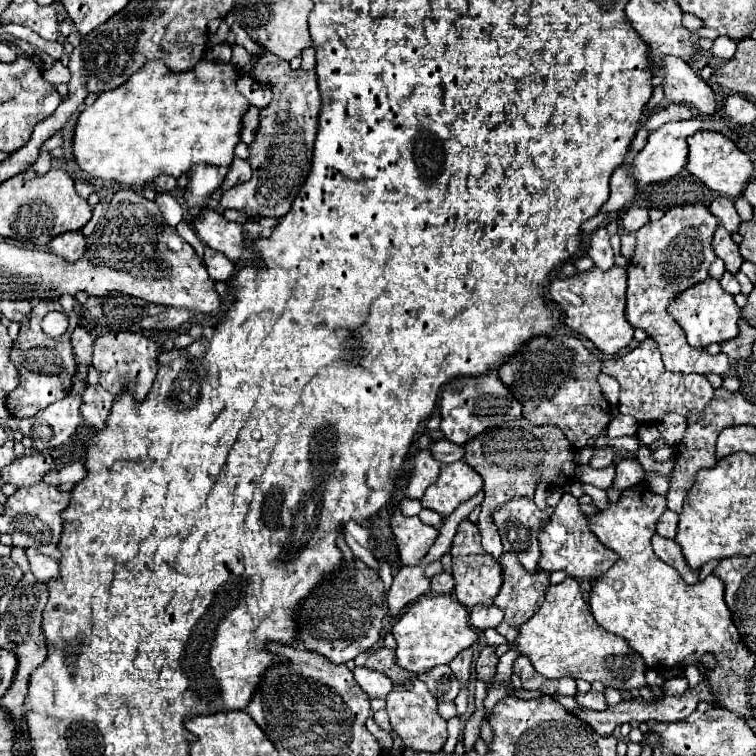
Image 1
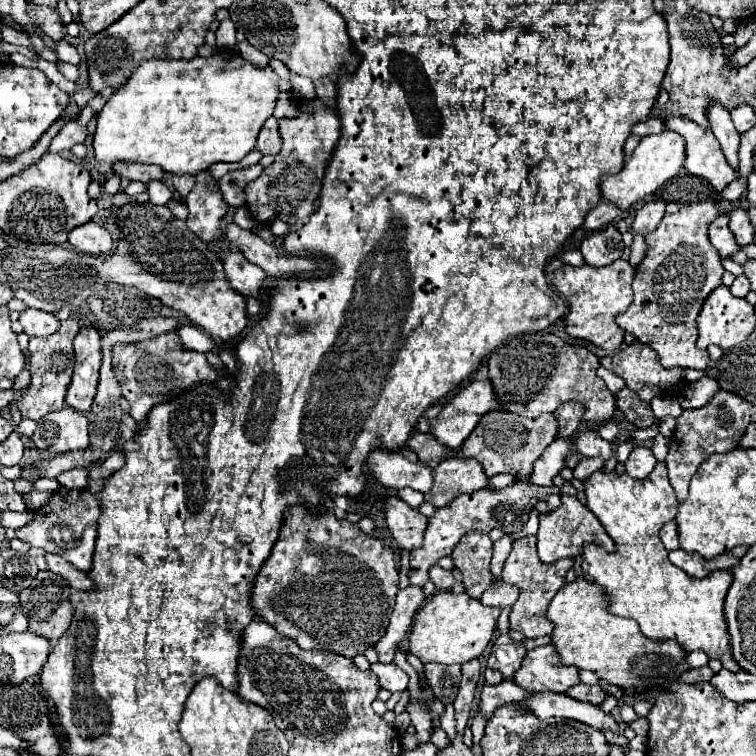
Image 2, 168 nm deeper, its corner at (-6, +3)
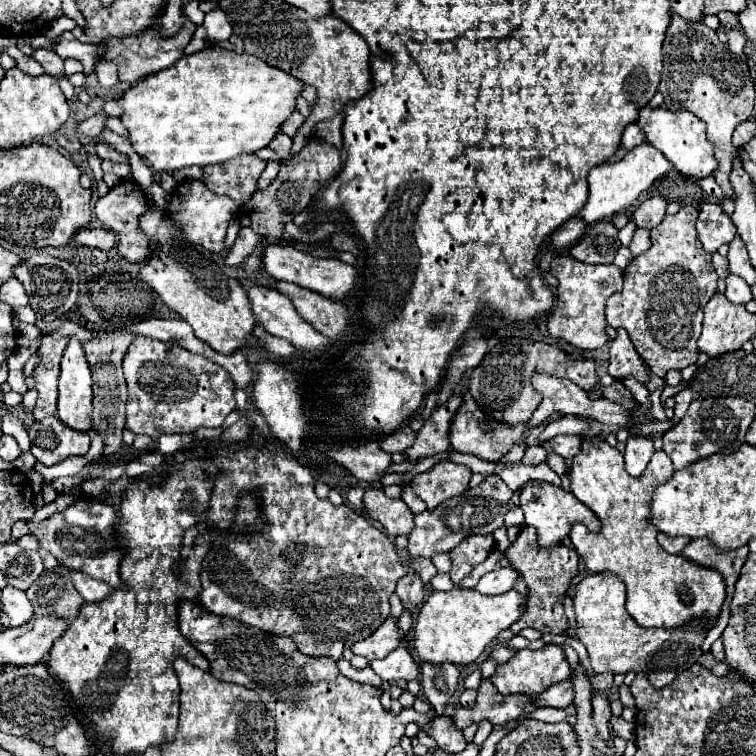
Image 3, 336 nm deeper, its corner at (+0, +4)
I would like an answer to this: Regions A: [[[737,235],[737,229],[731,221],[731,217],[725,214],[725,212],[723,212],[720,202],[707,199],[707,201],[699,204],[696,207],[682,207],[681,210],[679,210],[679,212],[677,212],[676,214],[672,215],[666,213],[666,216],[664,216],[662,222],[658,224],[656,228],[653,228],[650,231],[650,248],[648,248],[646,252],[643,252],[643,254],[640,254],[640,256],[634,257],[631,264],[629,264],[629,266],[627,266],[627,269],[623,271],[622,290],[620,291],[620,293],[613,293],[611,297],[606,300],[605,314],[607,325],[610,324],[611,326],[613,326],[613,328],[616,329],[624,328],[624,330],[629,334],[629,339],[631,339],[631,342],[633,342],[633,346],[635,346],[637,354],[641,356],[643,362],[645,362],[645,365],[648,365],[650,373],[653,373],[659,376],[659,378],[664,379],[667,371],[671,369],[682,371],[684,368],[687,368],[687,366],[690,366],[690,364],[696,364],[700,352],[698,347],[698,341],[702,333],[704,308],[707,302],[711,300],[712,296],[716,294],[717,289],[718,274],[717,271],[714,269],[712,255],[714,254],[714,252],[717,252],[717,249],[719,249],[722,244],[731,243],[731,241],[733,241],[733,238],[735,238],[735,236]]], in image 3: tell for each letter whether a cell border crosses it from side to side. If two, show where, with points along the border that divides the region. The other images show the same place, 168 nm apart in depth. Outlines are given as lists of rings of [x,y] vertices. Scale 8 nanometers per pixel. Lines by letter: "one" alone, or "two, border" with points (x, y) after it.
A: two, border (696, 206), (695, 231), (702, 247), (711, 255)

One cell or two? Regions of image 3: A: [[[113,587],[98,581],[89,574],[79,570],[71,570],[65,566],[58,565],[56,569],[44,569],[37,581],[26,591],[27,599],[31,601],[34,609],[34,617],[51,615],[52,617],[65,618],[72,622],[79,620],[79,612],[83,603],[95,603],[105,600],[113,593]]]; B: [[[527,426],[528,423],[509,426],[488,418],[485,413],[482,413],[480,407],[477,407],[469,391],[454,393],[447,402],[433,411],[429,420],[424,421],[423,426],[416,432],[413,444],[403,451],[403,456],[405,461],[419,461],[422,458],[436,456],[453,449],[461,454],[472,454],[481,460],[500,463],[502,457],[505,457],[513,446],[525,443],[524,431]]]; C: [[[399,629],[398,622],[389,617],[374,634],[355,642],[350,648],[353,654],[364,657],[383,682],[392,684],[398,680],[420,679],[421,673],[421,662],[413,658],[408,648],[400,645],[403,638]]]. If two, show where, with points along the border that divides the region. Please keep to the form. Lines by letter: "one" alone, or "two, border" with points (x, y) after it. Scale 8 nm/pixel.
A: two, border (71, 570), (70, 578), (74, 588), (85, 602)
B: two, border (462, 393), (461, 404), (454, 411), (448, 430), (451, 448)
C: two, border (400, 645), (397, 645), (386, 656), (374, 659), (369, 664)

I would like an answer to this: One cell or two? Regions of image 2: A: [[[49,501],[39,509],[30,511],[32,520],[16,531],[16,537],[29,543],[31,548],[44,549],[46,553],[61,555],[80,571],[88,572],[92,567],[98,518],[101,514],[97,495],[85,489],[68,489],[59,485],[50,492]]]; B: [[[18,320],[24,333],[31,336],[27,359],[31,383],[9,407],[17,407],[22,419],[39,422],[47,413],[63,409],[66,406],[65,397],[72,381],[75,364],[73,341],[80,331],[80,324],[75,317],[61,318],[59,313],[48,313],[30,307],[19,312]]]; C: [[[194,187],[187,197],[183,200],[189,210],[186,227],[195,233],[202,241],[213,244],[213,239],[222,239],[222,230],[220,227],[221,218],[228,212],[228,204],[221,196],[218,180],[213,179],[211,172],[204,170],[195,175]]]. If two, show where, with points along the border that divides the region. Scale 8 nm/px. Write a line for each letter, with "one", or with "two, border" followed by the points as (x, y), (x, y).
A: one
B: two, border (61, 318), (59, 320), (59, 327), (54, 332), (42, 336), (31, 336)
C: one

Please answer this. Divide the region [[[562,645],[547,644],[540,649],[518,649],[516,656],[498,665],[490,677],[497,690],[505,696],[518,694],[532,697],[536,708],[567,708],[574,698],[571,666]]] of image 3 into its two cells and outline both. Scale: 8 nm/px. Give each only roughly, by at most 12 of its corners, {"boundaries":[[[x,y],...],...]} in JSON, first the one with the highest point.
{"boundaries":[[[562,645],[518,649],[490,680],[533,697],[571,677]],[[564,680],[532,697],[536,708],[567,708],[573,683]]]}

